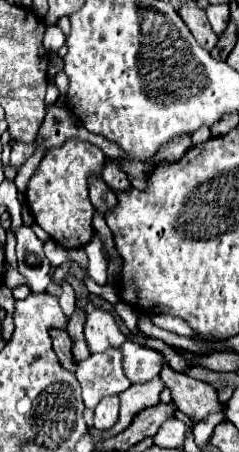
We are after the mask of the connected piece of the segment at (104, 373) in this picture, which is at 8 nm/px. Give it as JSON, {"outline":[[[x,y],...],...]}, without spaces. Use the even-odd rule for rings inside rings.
{"outline":[[[109,348],[101,354],[91,354],[77,364],[77,380],[83,388],[83,402],[87,408],[95,408],[103,396],[119,394],[131,386],[123,374],[123,356],[117,348]]]}

